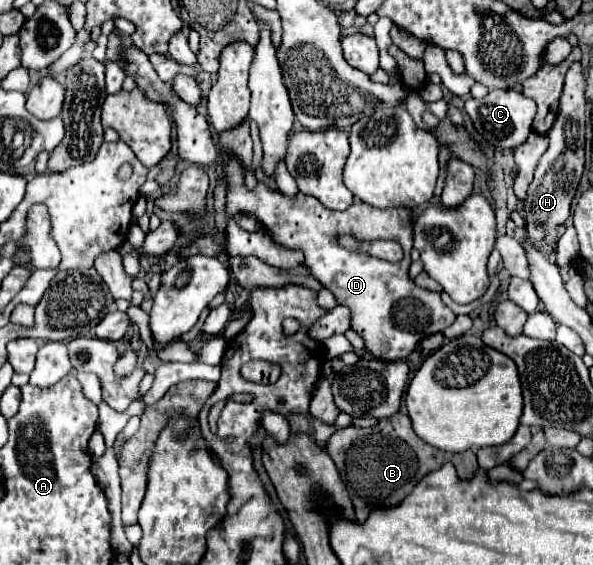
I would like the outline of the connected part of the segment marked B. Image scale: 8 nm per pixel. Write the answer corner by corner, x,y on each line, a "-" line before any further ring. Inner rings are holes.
395,413
393,417
381,419
375,427
359,429
351,425
337,429
327,441
327,453
337,465
343,483
347,485
359,523
369,517
369,511
373,507
399,505
425,475
437,471
445,463
453,463
461,479
471,479
479,469
475,451
445,453
433,449
431,445
425,445
425,441
413,433
409,415
405,413

